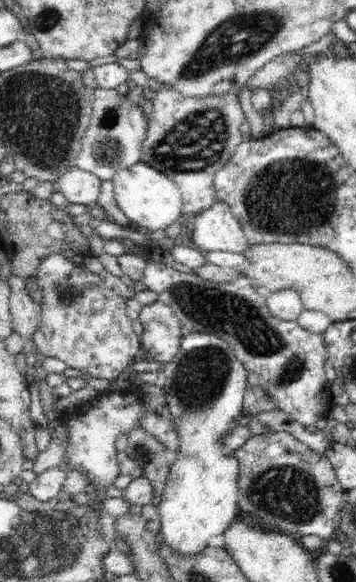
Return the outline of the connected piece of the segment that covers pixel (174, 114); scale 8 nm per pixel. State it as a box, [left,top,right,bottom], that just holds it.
[140,83,246,215]

